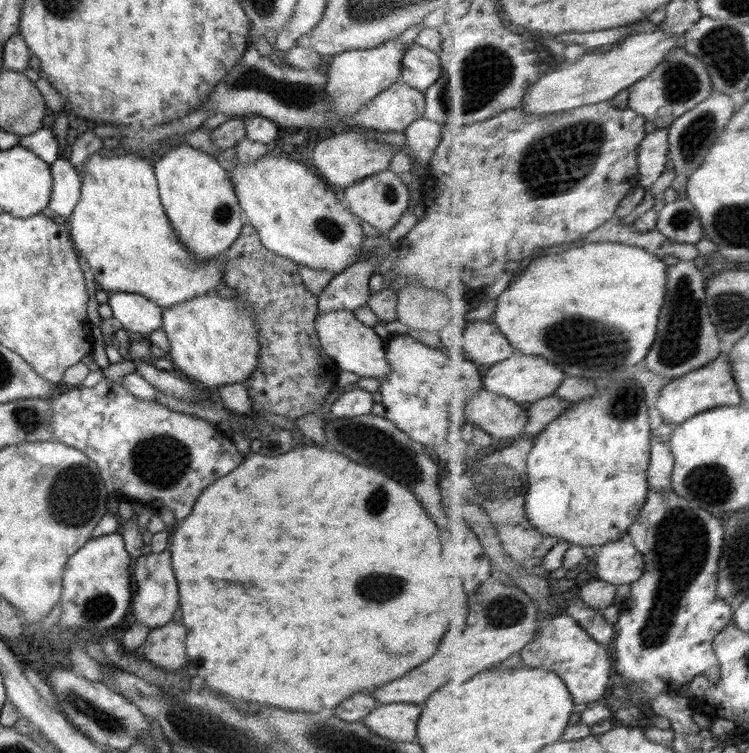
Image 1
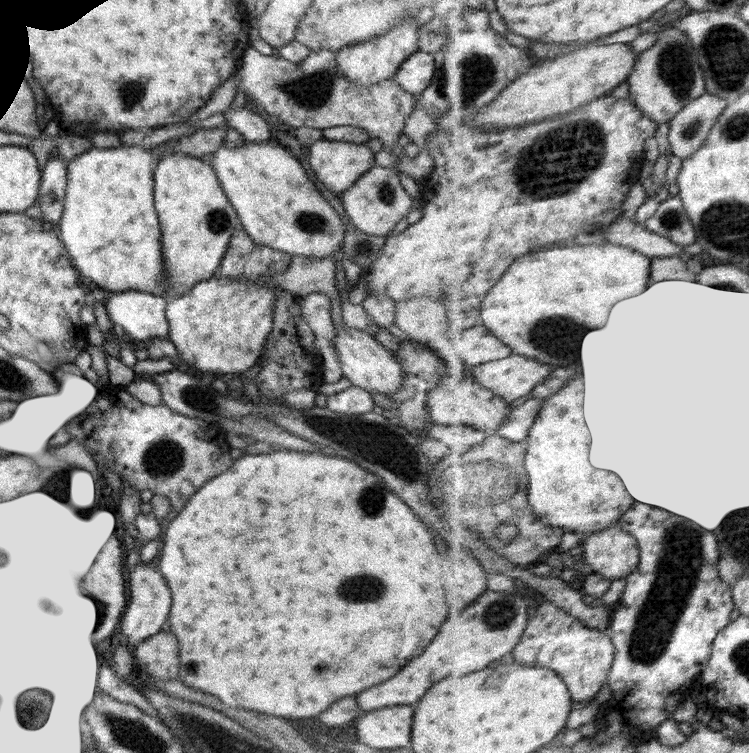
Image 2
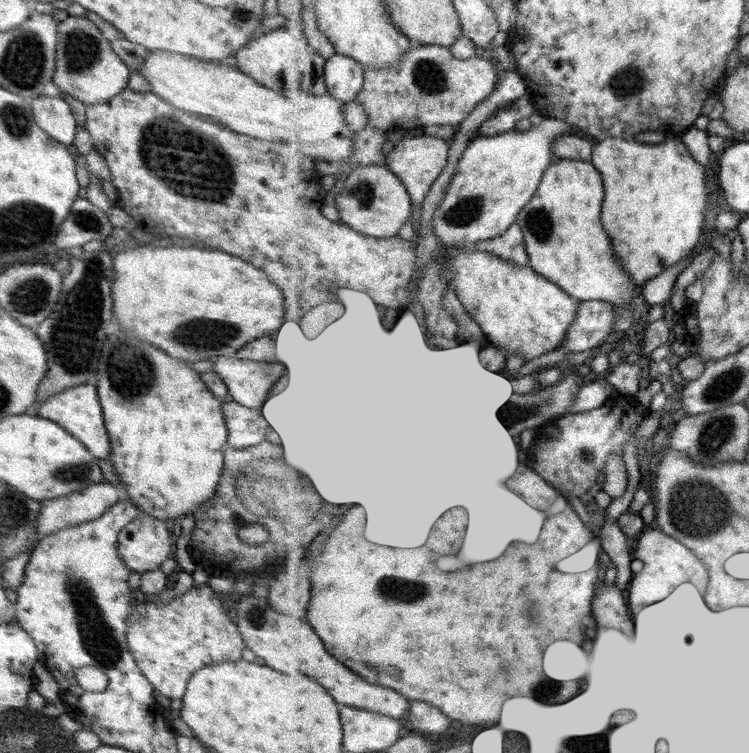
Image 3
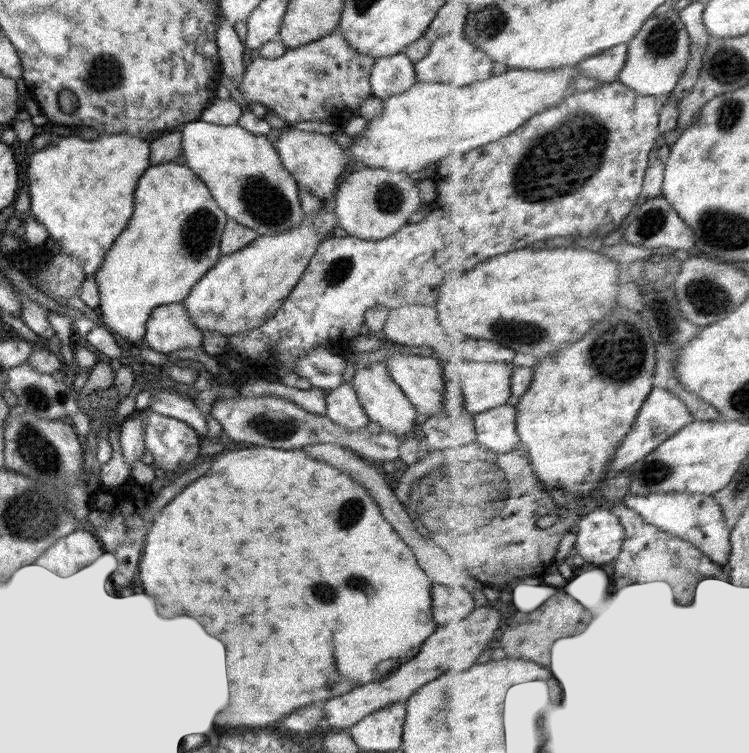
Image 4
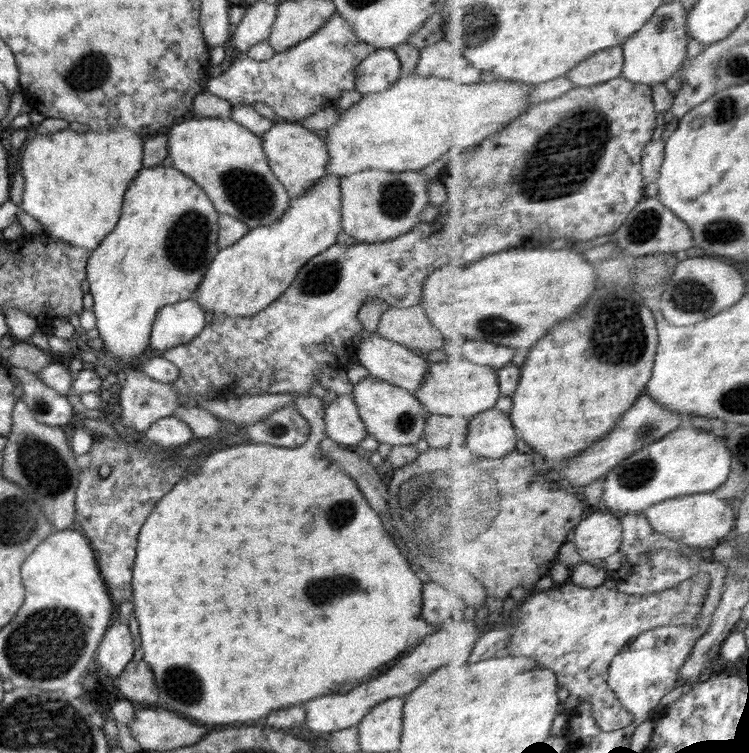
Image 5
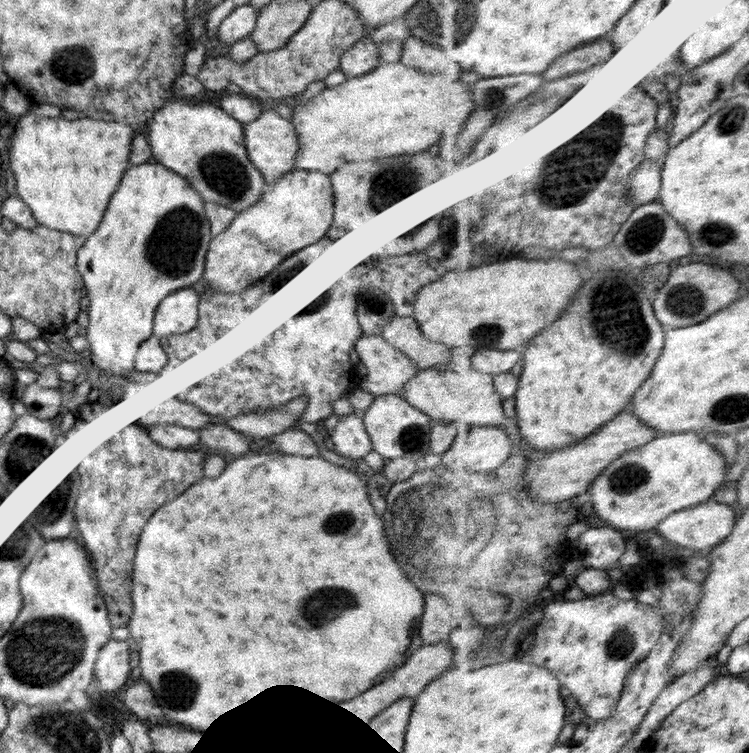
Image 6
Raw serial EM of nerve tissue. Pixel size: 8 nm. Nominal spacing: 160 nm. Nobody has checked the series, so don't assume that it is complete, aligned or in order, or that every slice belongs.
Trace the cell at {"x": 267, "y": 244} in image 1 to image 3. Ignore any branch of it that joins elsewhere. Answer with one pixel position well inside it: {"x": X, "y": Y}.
{"x": 495, "y": 177}

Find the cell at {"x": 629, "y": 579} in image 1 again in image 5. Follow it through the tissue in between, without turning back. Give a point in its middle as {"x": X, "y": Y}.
{"x": 601, "y": 536}

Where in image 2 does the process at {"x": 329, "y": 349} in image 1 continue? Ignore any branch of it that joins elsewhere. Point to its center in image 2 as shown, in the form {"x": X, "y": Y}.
{"x": 365, "y": 363}

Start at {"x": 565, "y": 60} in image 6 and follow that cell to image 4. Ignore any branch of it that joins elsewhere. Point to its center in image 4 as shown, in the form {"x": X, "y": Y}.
{"x": 607, "y": 67}

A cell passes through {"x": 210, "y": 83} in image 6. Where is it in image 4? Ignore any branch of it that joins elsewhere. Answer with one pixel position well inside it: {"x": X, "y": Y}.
{"x": 327, "y": 81}

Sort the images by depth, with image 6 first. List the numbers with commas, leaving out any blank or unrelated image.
6, 5, 4, 3, 2, 1

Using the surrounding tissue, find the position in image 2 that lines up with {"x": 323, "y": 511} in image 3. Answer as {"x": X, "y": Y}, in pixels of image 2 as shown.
{"x": 425, "y": 511}

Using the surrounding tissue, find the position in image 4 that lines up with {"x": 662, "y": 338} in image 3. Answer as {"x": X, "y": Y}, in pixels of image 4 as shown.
{"x": 86, "y": 338}

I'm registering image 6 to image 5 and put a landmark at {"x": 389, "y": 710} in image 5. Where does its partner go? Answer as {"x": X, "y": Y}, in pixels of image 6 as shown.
{"x": 396, "y": 719}

